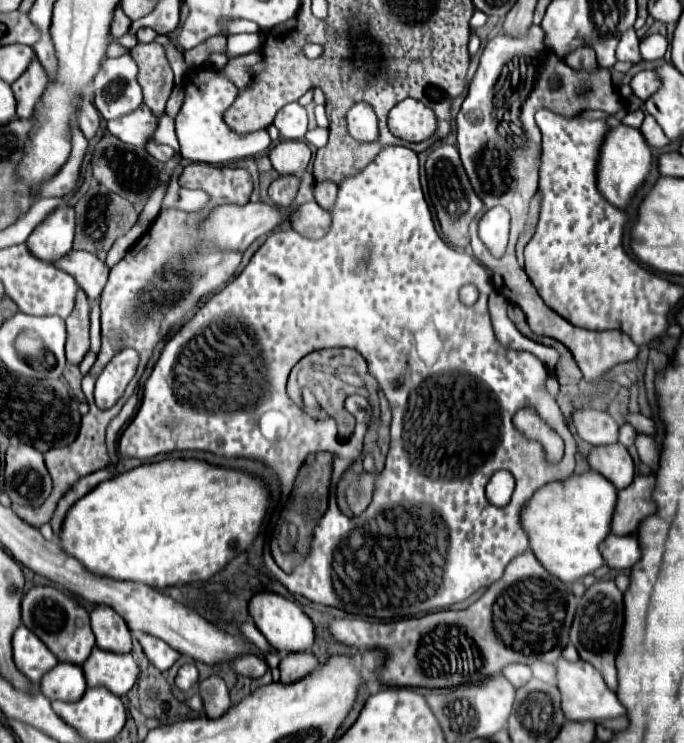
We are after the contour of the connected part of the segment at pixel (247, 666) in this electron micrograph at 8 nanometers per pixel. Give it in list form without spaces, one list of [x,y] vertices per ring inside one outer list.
[[[244,654],[242,658],[234,660],[232,666],[234,666],[234,670],[236,670],[238,674],[250,676],[250,678],[260,678],[260,676],[266,674],[266,670],[268,670],[268,664],[266,664],[262,658],[252,656],[252,654]]]

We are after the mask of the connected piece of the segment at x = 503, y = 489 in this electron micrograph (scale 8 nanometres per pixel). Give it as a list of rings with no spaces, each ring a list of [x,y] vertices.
[[[497,471],[488,486],[486,486],[486,496],[492,504],[496,506],[506,506],[509,504],[515,488],[515,479],[508,471]]]

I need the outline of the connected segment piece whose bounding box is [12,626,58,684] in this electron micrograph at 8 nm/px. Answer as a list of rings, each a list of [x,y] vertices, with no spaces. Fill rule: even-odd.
[[[20,626],[12,638],[14,648],[14,662],[16,668],[34,684],[58,664],[54,654],[42,644],[42,640],[30,632],[26,626]]]

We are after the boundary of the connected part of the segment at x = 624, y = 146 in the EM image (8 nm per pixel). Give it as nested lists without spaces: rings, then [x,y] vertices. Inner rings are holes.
[[[630,126],[610,128],[606,140],[602,142],[602,150],[598,156],[598,192],[608,202],[612,202],[616,208],[624,208],[632,200],[634,192],[646,180],[650,172],[650,164],[652,164],[650,148],[644,136],[640,134],[640,130],[630,128]]]

